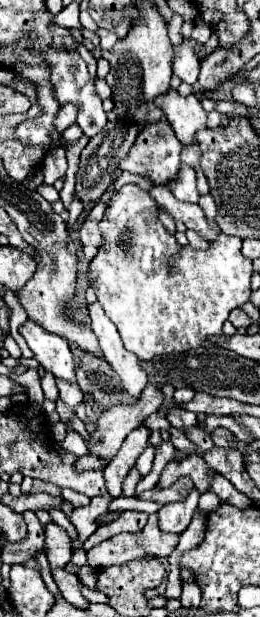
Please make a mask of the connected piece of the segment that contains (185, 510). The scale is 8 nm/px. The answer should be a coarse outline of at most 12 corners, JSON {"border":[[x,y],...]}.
{"border":[[198,490],[184,502],[166,504],[160,516],[164,532],[182,534],[198,506]]}

